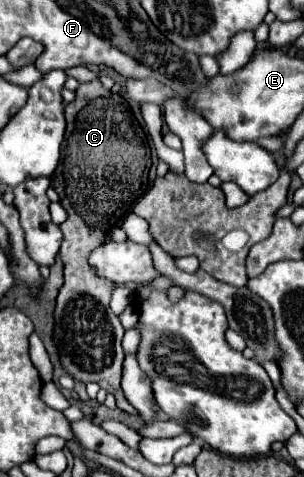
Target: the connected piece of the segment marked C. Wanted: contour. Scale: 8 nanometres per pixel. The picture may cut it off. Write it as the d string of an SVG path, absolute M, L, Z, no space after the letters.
M99 79L83 83L77 89L77 99L65 107L65 119L65 143L61 147L57 173L51 181L61 197L61 205L69 213L69 219L59 225L63 231L63 247L59 255L65 265L65 283L59 291L55 307L55 343L61 355L61 365L73 379L89 383L93 377L93 381L97 381L105 391L115 395L121 411L139 415L121 391L121 371L125 359L121 349L123 327L119 317L109 309L113 287L109 281L97 279L97 275L89 271L87 257L97 243L105 241L107 231L121 221L121 215L129 213L133 201L147 189L151 151L147 137L133 117L127 101L121 95L115 97L105 91Z

